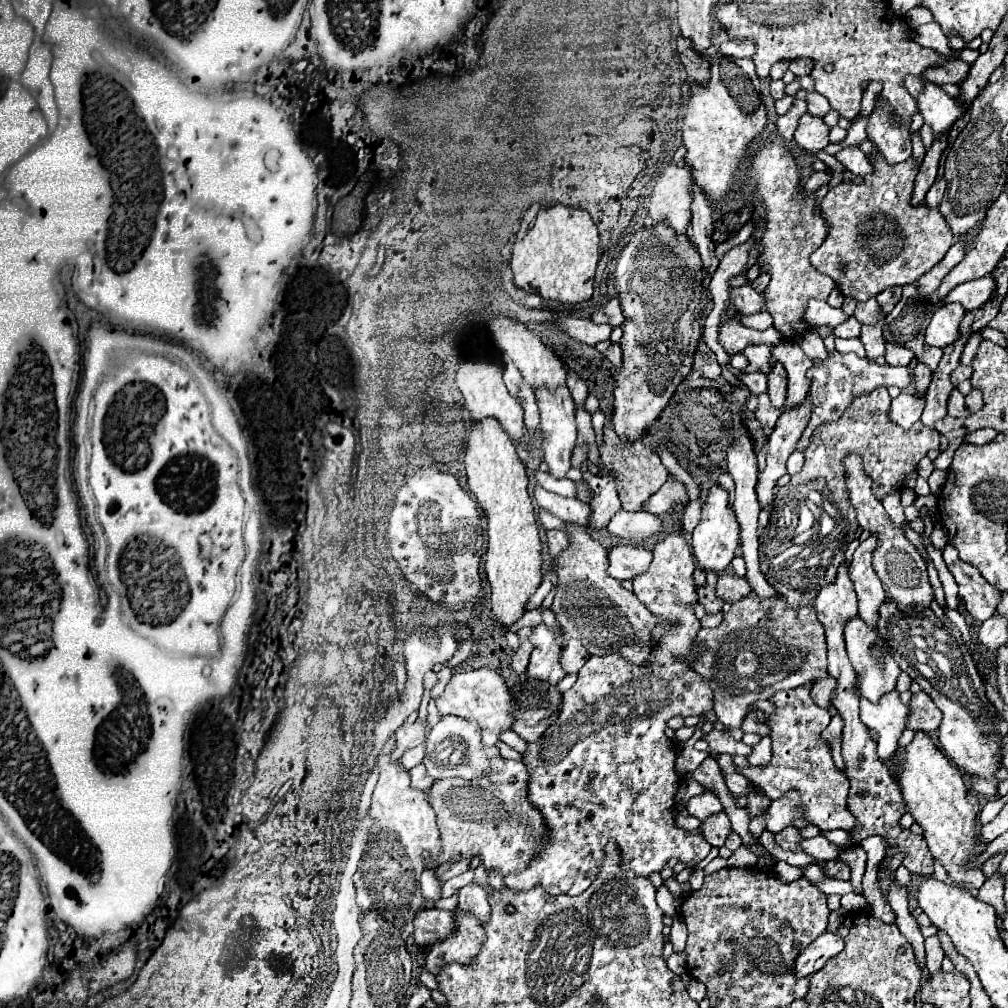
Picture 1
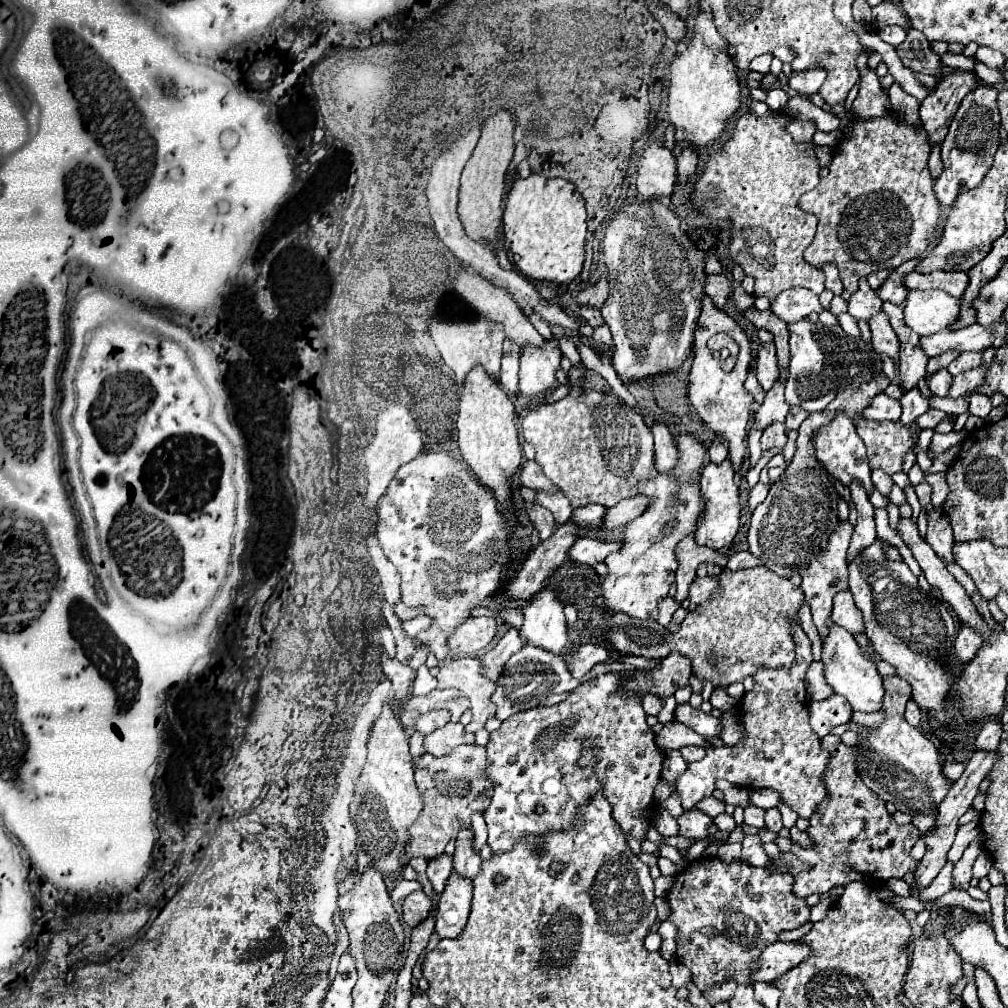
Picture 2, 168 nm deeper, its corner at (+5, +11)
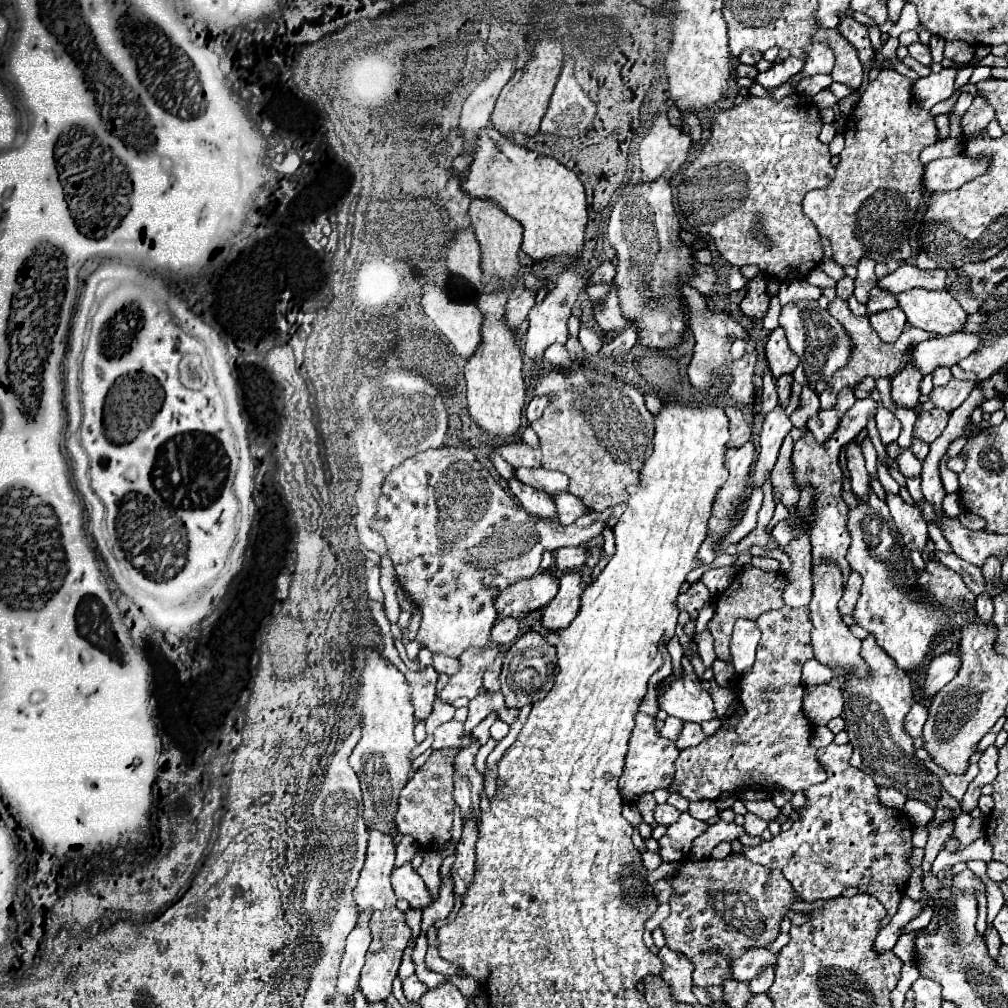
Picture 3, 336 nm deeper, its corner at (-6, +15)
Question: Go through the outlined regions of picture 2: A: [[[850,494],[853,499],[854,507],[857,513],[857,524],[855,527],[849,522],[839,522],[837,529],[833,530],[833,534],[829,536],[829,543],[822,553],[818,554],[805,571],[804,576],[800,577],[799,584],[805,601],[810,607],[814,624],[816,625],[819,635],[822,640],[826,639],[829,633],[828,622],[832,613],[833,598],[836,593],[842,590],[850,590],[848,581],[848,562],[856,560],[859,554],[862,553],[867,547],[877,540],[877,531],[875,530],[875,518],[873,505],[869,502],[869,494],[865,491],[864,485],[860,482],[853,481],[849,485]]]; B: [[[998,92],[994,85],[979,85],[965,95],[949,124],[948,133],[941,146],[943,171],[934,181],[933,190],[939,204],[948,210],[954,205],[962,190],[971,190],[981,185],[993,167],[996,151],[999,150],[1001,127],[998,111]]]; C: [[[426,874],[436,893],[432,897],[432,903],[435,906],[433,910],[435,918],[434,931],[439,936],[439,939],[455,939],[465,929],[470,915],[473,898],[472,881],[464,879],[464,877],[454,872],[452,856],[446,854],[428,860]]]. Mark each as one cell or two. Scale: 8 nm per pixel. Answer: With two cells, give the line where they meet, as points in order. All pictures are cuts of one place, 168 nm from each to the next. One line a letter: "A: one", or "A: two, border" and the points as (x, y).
A: two, border (854, 527), (848, 549), (845, 553), (847, 562)
B: one
C: two, border (454, 872), (446, 879), (435, 906)

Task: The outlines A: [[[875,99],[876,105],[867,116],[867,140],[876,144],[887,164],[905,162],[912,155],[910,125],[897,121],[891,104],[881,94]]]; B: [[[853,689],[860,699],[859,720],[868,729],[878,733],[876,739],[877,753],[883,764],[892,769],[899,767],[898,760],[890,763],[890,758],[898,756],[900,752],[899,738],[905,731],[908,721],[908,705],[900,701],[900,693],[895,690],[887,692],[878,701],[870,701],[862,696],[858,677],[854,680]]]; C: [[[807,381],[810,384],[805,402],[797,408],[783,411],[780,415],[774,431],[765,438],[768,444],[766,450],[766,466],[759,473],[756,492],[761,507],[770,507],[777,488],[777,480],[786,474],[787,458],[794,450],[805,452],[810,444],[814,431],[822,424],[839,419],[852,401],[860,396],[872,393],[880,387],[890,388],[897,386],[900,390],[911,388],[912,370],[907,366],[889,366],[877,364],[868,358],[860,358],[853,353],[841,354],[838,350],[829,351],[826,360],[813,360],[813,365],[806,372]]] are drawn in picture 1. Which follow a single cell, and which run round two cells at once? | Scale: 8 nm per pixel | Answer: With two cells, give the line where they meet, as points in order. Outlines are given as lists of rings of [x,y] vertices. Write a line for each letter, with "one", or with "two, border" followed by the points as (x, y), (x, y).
A: one
B: one
C: two, border (805, 401), (810, 404), (809, 419), (796, 442), (795, 448)

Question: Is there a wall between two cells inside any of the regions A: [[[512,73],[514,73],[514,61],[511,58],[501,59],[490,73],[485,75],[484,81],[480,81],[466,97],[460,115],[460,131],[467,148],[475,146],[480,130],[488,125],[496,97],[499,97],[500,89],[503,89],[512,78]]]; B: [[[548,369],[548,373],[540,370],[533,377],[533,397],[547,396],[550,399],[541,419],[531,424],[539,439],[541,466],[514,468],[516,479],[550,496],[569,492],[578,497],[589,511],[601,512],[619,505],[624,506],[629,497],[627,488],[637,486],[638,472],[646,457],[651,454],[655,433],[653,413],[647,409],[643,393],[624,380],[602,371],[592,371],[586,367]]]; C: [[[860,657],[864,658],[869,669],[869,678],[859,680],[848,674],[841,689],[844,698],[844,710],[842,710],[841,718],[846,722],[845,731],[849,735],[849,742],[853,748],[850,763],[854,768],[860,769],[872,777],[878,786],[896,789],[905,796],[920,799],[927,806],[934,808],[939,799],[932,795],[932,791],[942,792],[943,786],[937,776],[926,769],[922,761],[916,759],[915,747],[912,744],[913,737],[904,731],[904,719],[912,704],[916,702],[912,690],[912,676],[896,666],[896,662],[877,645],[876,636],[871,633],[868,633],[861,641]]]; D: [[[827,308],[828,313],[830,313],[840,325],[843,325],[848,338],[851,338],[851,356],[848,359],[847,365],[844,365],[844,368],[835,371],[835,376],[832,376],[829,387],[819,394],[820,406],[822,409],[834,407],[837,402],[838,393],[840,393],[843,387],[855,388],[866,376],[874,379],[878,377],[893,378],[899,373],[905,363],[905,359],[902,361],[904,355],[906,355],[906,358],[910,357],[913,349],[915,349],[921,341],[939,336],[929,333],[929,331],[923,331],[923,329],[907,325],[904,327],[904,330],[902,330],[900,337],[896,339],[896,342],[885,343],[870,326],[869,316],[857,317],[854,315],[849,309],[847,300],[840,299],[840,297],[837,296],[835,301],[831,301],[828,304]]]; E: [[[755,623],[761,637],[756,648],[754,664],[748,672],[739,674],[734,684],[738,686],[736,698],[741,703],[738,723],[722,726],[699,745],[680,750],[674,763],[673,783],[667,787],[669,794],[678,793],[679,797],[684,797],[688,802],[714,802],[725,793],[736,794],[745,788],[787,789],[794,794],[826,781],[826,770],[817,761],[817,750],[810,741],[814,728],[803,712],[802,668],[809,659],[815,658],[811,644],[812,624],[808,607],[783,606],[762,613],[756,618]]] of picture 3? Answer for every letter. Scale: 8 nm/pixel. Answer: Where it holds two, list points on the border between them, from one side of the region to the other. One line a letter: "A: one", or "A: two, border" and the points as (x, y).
A: one
B: two, border (541, 465), (543, 468), (561, 471), (567, 477), (568, 491)
C: one
D: one
E: one

